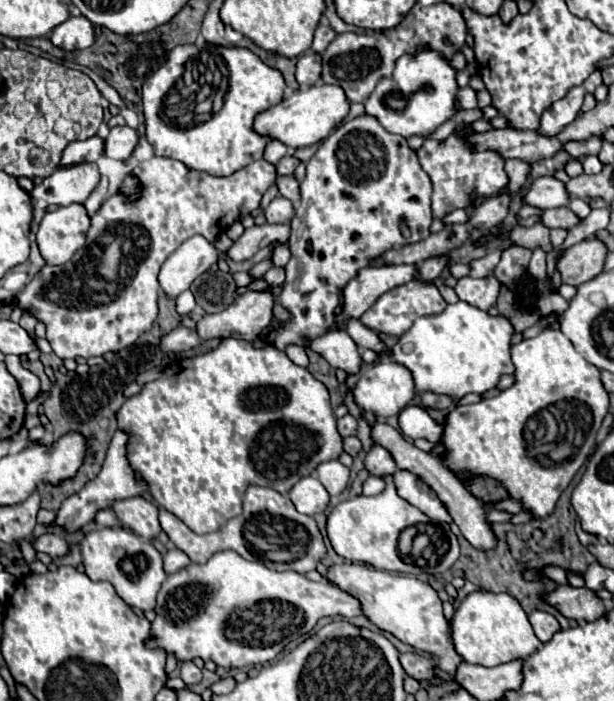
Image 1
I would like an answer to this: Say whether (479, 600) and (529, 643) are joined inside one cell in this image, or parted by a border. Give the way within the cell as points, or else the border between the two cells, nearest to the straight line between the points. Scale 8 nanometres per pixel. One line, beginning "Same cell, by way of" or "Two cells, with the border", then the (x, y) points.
Same cell, by way of (493, 636), (516, 639)

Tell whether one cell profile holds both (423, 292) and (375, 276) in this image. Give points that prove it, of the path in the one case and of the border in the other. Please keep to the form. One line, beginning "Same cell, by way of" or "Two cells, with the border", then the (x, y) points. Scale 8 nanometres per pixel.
Two cells, with the border (373, 305), (380, 295), (390, 291), (390, 289), (394, 289), (394, 287), (398, 287), (398, 285), (408, 283), (416, 275)

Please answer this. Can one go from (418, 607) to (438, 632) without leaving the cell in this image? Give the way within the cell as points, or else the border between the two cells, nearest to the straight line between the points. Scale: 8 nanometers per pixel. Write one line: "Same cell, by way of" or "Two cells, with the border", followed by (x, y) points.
Same cell, by way of (423, 632)

